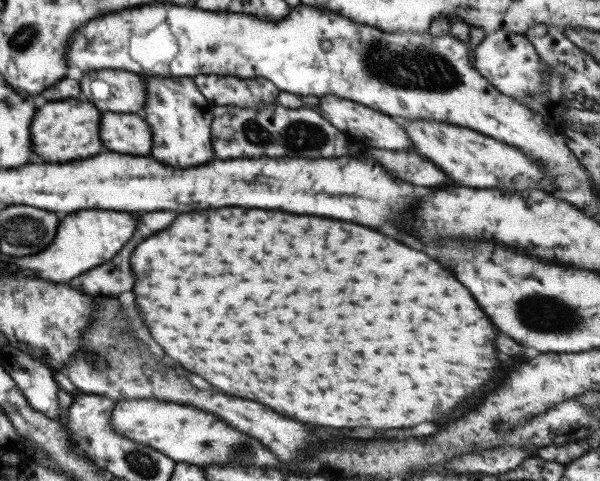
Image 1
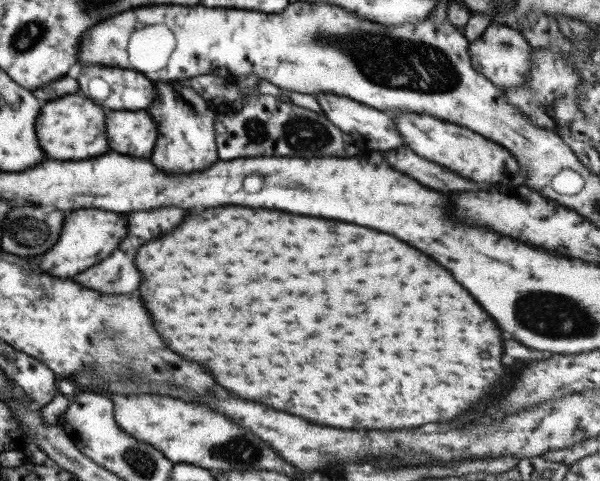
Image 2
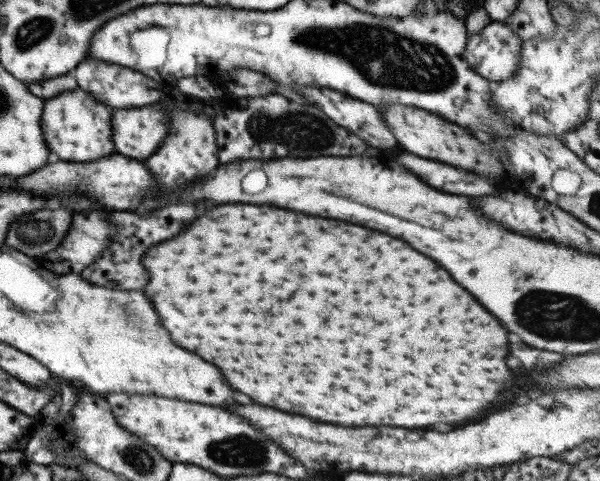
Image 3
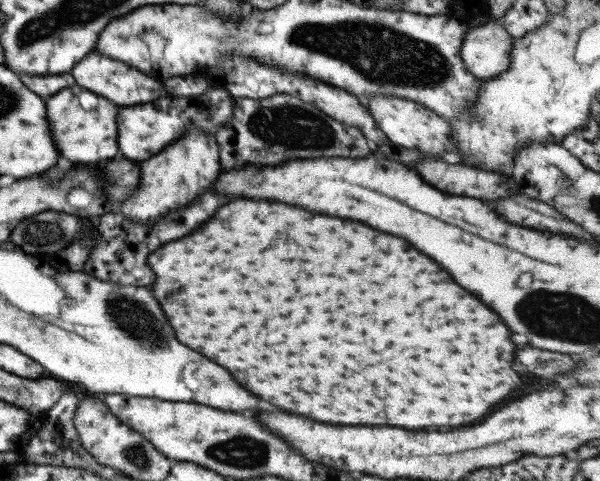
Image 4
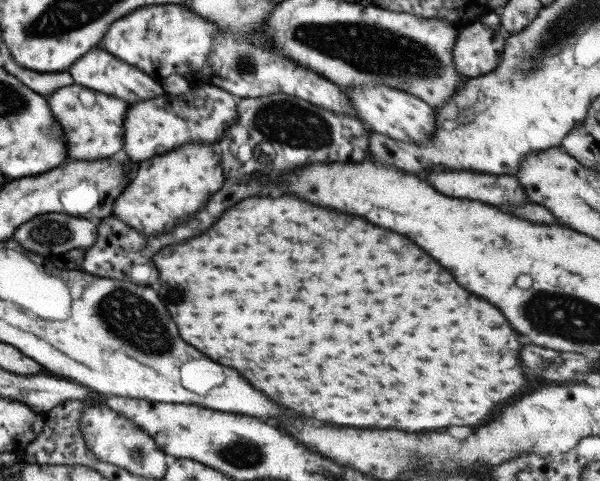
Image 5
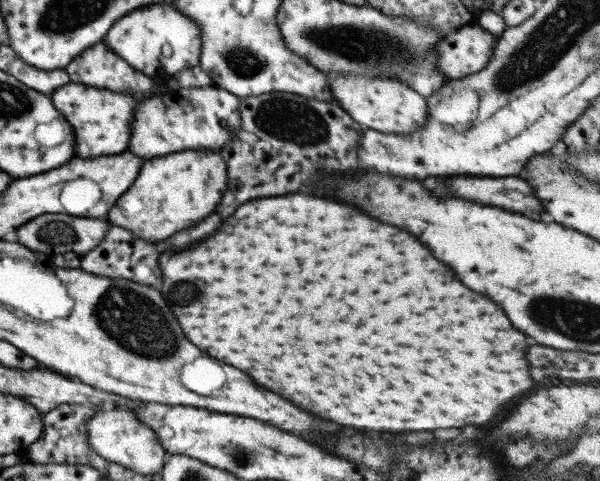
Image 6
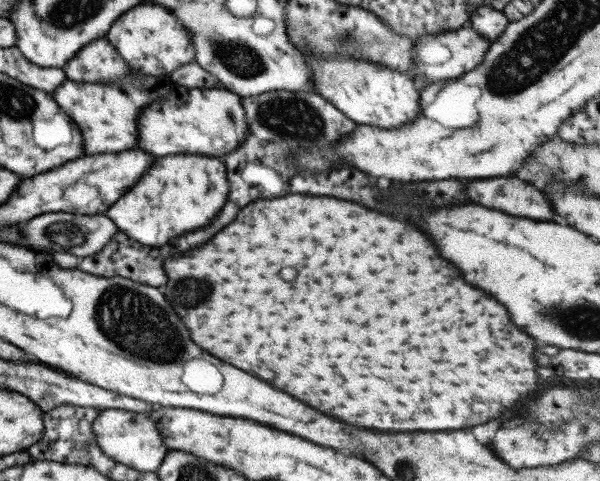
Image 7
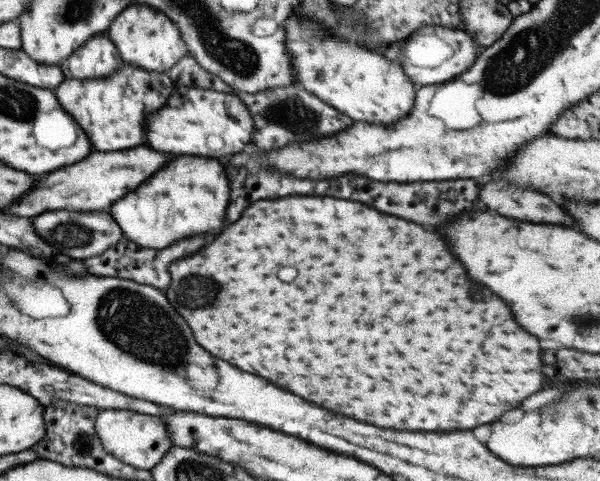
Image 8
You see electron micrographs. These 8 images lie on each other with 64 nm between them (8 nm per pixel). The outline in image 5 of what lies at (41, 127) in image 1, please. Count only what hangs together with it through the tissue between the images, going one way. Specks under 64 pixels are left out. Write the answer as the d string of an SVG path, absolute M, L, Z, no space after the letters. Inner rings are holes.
M79 84L62 86L48 95L49 108L55 120L61 126L65 146L67 146L67 156L73 160L97 160L97 158L107 158L113 156L117 150L121 150L121 138L123 138L123 128L121 128L121 118L123 112L127 110L127 104L114 96L107 96L102 92L89 90L93 94L93 104L83 106L79 102L79 92L83 90Z

